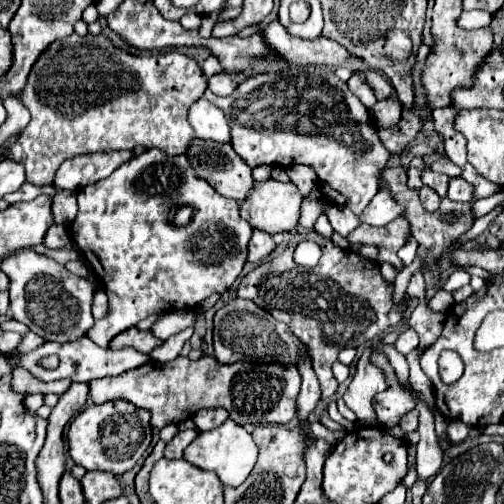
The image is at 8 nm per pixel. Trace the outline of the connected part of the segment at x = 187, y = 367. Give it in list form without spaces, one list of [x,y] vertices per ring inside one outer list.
[[[202,355],[196,361],[190,361],[188,357],[176,357],[174,361],[148,361],[146,365],[140,365],[138,369],[126,371],[116,377],[102,377],[90,381],[90,397],[94,403],[106,403],[106,401],[130,401],[138,405],[140,409],[150,411],[150,425],[162,429],[168,423],[182,423],[190,419],[188,415],[194,415],[202,407],[224,407],[230,413],[230,419],[238,425],[262,425],[262,423],[274,423],[274,425],[286,425],[296,417],[296,397],[300,391],[300,373],[290,363],[258,363],[258,361],[238,361],[230,365],[220,365],[214,357]]]

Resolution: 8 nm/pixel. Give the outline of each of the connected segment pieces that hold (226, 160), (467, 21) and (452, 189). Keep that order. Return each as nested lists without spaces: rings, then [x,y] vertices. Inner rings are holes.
[[[228,145],[228,157],[194,157],[190,155],[190,163],[194,165],[196,173],[204,177],[220,195],[236,199],[242,203],[248,197],[248,191],[254,187],[252,169],[238,157],[232,147]]]
[[[484,10],[463,11],[457,24],[463,29],[474,30],[489,26],[492,18],[493,14]]]
[[[456,177],[456,179],[450,179],[450,185],[448,185],[448,199],[452,201],[472,201],[472,185],[464,179],[464,177]]]

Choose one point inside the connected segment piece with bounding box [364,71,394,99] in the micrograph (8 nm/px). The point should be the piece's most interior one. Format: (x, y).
(381, 85)

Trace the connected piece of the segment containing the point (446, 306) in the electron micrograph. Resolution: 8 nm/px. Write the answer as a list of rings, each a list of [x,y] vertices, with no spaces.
[[[440,290],[434,297],[428,300],[427,305],[433,311],[447,312],[454,303],[452,294]]]

